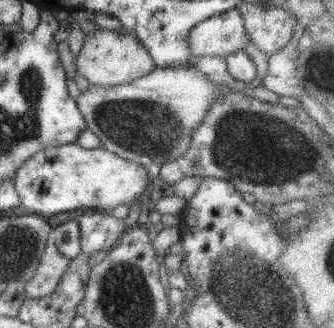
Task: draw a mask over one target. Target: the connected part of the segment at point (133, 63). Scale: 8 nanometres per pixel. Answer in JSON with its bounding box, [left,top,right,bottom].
[75,26,156,86]

